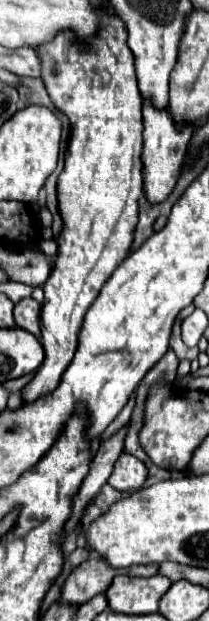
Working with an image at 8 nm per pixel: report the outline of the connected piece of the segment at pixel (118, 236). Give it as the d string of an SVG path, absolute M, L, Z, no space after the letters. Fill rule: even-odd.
M111 16L101 26L101 32L97 34L93 48L83 50L71 32L61 32L51 44L41 46L37 54L41 56L41 64L43 64L41 78L45 82L49 98L53 100L55 108L69 118L71 138L65 150L65 168L57 180L59 214L63 220L63 228L57 238L59 250L53 270L47 282L43 284L45 302L41 308L41 326L45 332L41 332L41 342L45 348L45 360L35 372L33 380L25 384L21 390L25 404L51 394L59 386L61 376L71 364L73 354L77 350L77 334L83 326L83 318L89 306L99 296L99 290L107 282L111 272L117 268L117 264L121 264L127 258L131 250L133 232L139 214L139 198L145 192L145 200L149 204L161 204L171 194L171 190L177 184L177 178L181 176L187 144L193 136L191 126L177 130L167 110L155 110L149 102L143 102L137 90L135 62L133 62L133 54L129 54L127 30L121 18Z

